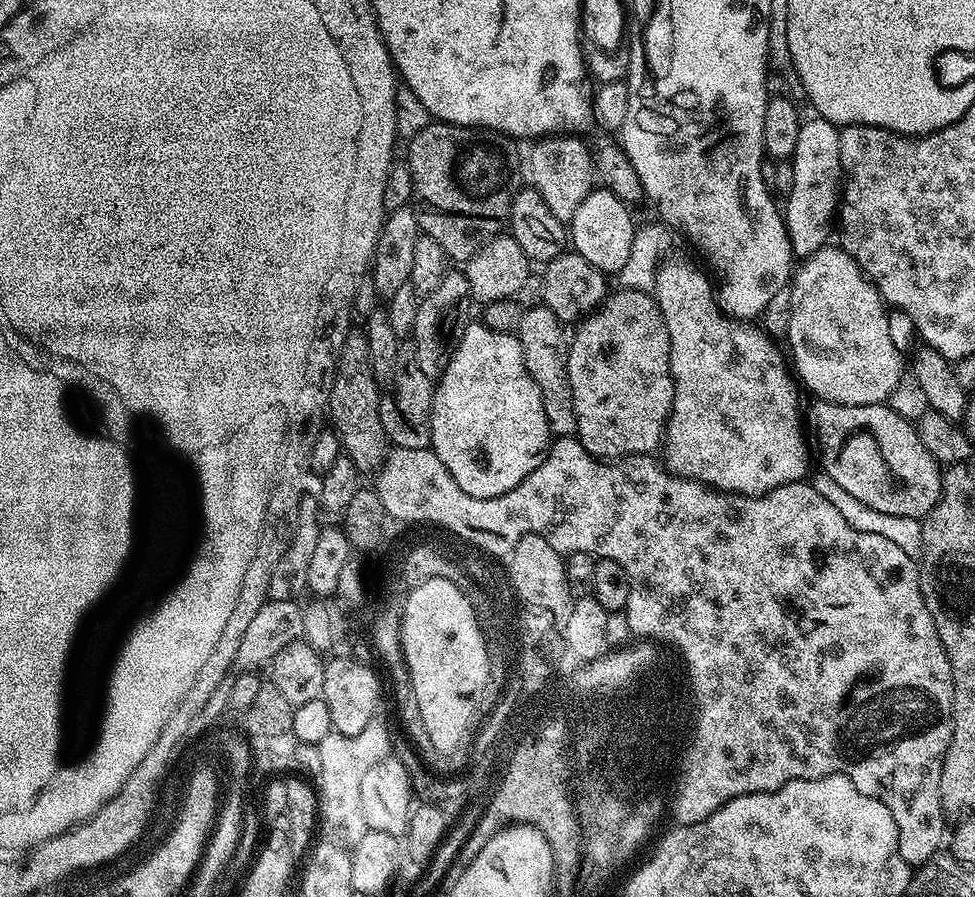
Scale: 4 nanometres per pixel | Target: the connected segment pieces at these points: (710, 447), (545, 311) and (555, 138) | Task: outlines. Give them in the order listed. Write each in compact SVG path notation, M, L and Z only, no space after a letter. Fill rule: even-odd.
M676 256L673 260L669 258L661 259L659 268L656 269L656 282L654 285L654 295L656 304L660 307L660 313L664 315L666 330L669 338L670 370L675 388L672 399L672 413L668 415L668 422L664 429L662 441L662 452L666 454L665 467L676 476L685 476L688 480L698 480L701 484L707 484L710 488L715 488L717 492L734 492L737 496L750 496L750 484L762 484L762 496L770 490L774 490L783 484L797 483L796 476L796 440L806 436L806 428L802 423L802 404L800 408L800 396L795 392L798 388L797 381L790 371L789 365L782 360L781 354L772 345L772 340L764 332L759 332L752 322L734 320L731 316L724 315L720 310L717 293L714 291L714 284L708 281L708 276L704 272L699 272L694 265L682 257Z
M545 304L525 308L519 313L520 325L514 328L514 335L522 346L522 358L530 378L542 394L542 406L546 410L546 422L553 437L576 436L576 411L568 377L568 346L566 326ZM565 332L565 336L564 336Z
M553 134L535 141L532 149L526 152L526 168L530 170L531 187L542 194L542 202L550 206L554 218L570 222L589 196L594 187L594 156L576 134Z

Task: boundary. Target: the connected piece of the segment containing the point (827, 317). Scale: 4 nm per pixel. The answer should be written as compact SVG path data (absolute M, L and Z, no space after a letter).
M825 246L807 257L803 261L804 264L795 269L794 275L790 281L790 293L792 297L788 300L788 348L792 351L792 360L790 358L791 367L794 369L795 375L798 377L799 383L804 384L813 393L811 394L818 400L829 400L835 404L845 404L846 406L866 406L867 404L883 404L887 401L888 395L894 390L894 386L898 386L898 382L902 378L903 370L906 364L900 361L900 352L896 349L896 340L892 337L892 328L888 325L888 312L880 292L873 287L872 281L865 276L864 271L856 265L854 258L850 258L850 254L846 254L844 249L839 246Z

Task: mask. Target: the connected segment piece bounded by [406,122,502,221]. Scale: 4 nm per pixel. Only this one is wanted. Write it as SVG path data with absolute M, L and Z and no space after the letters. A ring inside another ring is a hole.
M431 122L424 129L418 131L415 137L407 141L408 158L406 158L406 165L412 175L412 190L415 199L425 200L428 203L425 205L429 209L438 212L460 214L460 210L466 210L467 216L468 210L470 210L470 216L476 216L479 212L486 212L486 214L490 214L490 220L494 214L494 220L501 221L500 215L496 214L498 212L496 208L478 208L476 202L462 198L462 194L452 184L452 178L450 178L450 162L452 162L452 154L454 154L452 140L460 140L460 134L462 134L460 130L462 130L461 124ZM456 130L458 130L458 136L456 136ZM438 154L450 154L450 156L438 156Z

